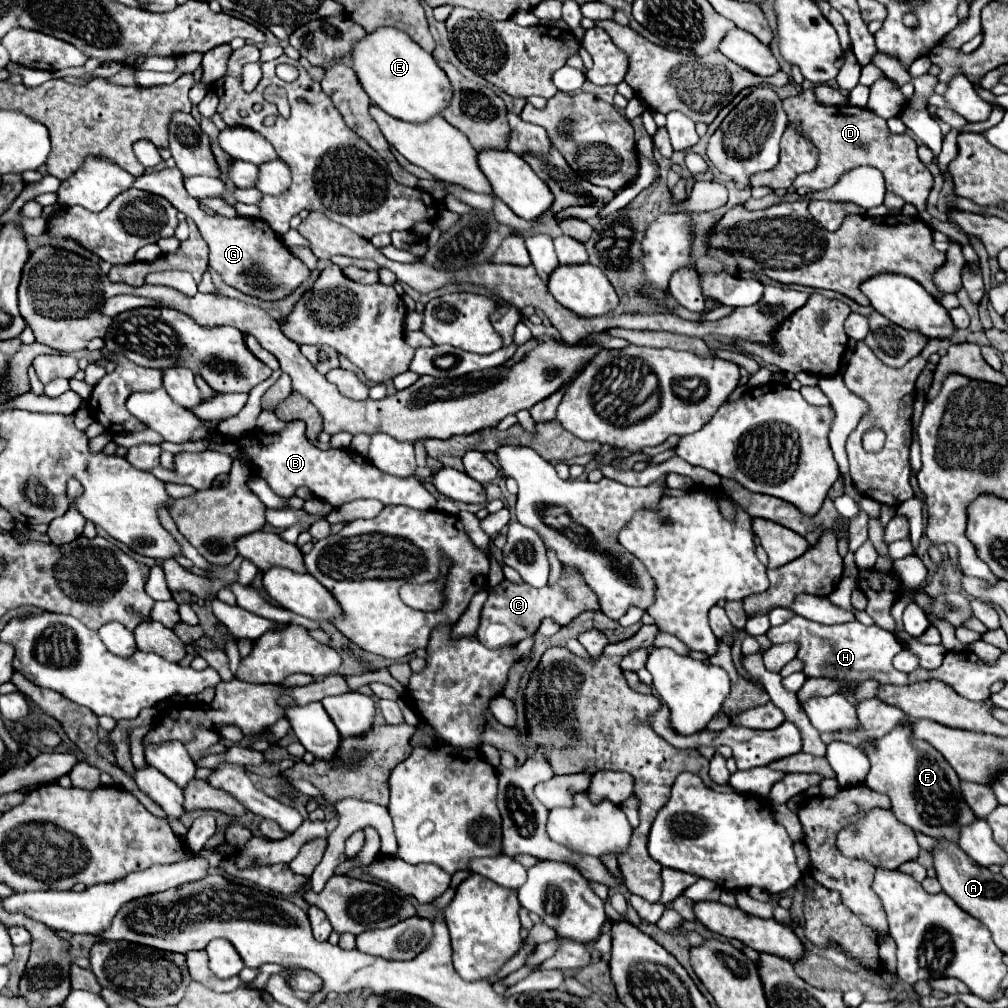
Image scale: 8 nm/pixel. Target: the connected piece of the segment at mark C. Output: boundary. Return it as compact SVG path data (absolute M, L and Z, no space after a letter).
M562 574L554 586L544 588L534 588L530 584L512 584L510 580L502 580L502 584L498 584L484 602L478 636L482 644L488 644L488 648L502 648L504 644L516 644L526 636L534 634L540 626L540 620L546 616L554 618L560 626L564 626L584 610L600 610L600 606L596 594L578 578L570 580L566 578L566 574Z

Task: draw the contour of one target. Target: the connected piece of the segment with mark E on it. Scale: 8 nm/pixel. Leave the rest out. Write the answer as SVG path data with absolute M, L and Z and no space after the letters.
M380 28L368 34L360 44L356 44L352 56L352 68L364 92L376 106L398 120L424 124L434 116L440 116L452 102L454 92L446 72L438 66L432 54L424 52L420 44L396 28Z

